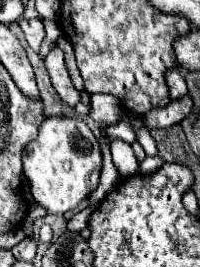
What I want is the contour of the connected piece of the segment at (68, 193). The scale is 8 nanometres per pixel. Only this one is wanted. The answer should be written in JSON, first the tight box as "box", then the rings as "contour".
{"box":[23,116,101,214],"contour":[[[53,116],[47,118],[39,136],[27,146],[23,154],[23,174],[29,180],[33,200],[51,214],[65,214],[75,210],[99,186],[101,176],[101,146],[85,120]]]}

